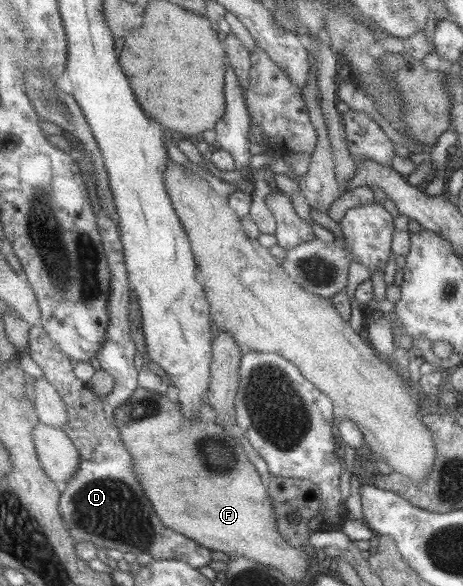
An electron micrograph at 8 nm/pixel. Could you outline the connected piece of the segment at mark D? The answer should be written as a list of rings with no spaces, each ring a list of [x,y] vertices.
[[[100,210],[96,225],[100,241],[110,270],[110,283],[107,293],[106,309],[108,314],[109,342],[117,342],[115,358],[115,383],[106,396],[97,396],[88,390],[87,385],[75,378],[73,361],[69,360],[48,338],[41,324],[28,329],[28,355],[43,371],[43,378],[53,386],[61,396],[67,415],[66,425],[62,431],[76,446],[79,455],[77,471],[71,480],[60,487],[57,508],[63,526],[70,534],[75,545],[89,542],[95,548],[115,548],[121,553],[132,552],[134,555],[148,552],[155,560],[181,560],[189,566],[199,568],[207,565],[210,550],[199,546],[190,538],[177,534],[162,526],[162,522],[153,510],[149,499],[145,496],[141,485],[133,475],[133,462],[125,450],[119,433],[114,427],[113,412],[117,406],[125,403],[137,388],[138,372],[134,368],[135,344],[129,337],[127,324],[127,300],[129,300],[130,284],[127,278],[120,231],[115,220],[105,217]]]

